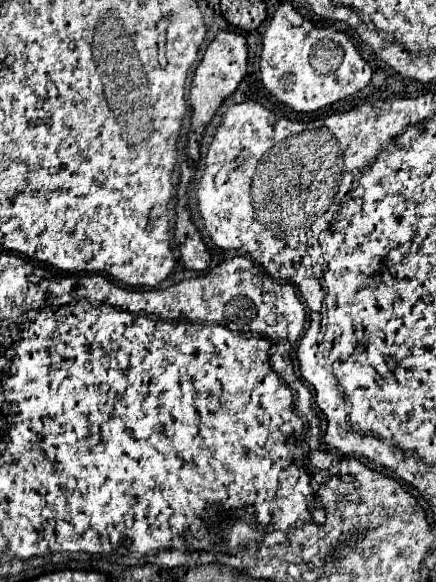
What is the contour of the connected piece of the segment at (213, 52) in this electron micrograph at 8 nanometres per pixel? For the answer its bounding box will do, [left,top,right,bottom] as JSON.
[186,31,248,162]

